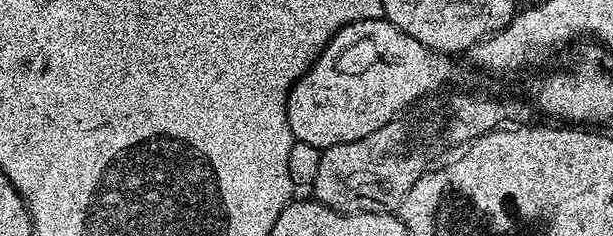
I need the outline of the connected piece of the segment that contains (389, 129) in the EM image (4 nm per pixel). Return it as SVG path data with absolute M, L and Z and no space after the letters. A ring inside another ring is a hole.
M441 91L418 101L404 115L379 127L379 131L371 131L371 135L363 139L322 149L319 175L315 175L315 183L311 186L312 196L337 213L393 213L400 210L407 191L411 191L413 184L434 164L433 157L439 156L448 145L461 147L493 129L502 128L506 122L525 123L530 120L529 109L521 101L509 101L504 105L493 97L449 92Z

